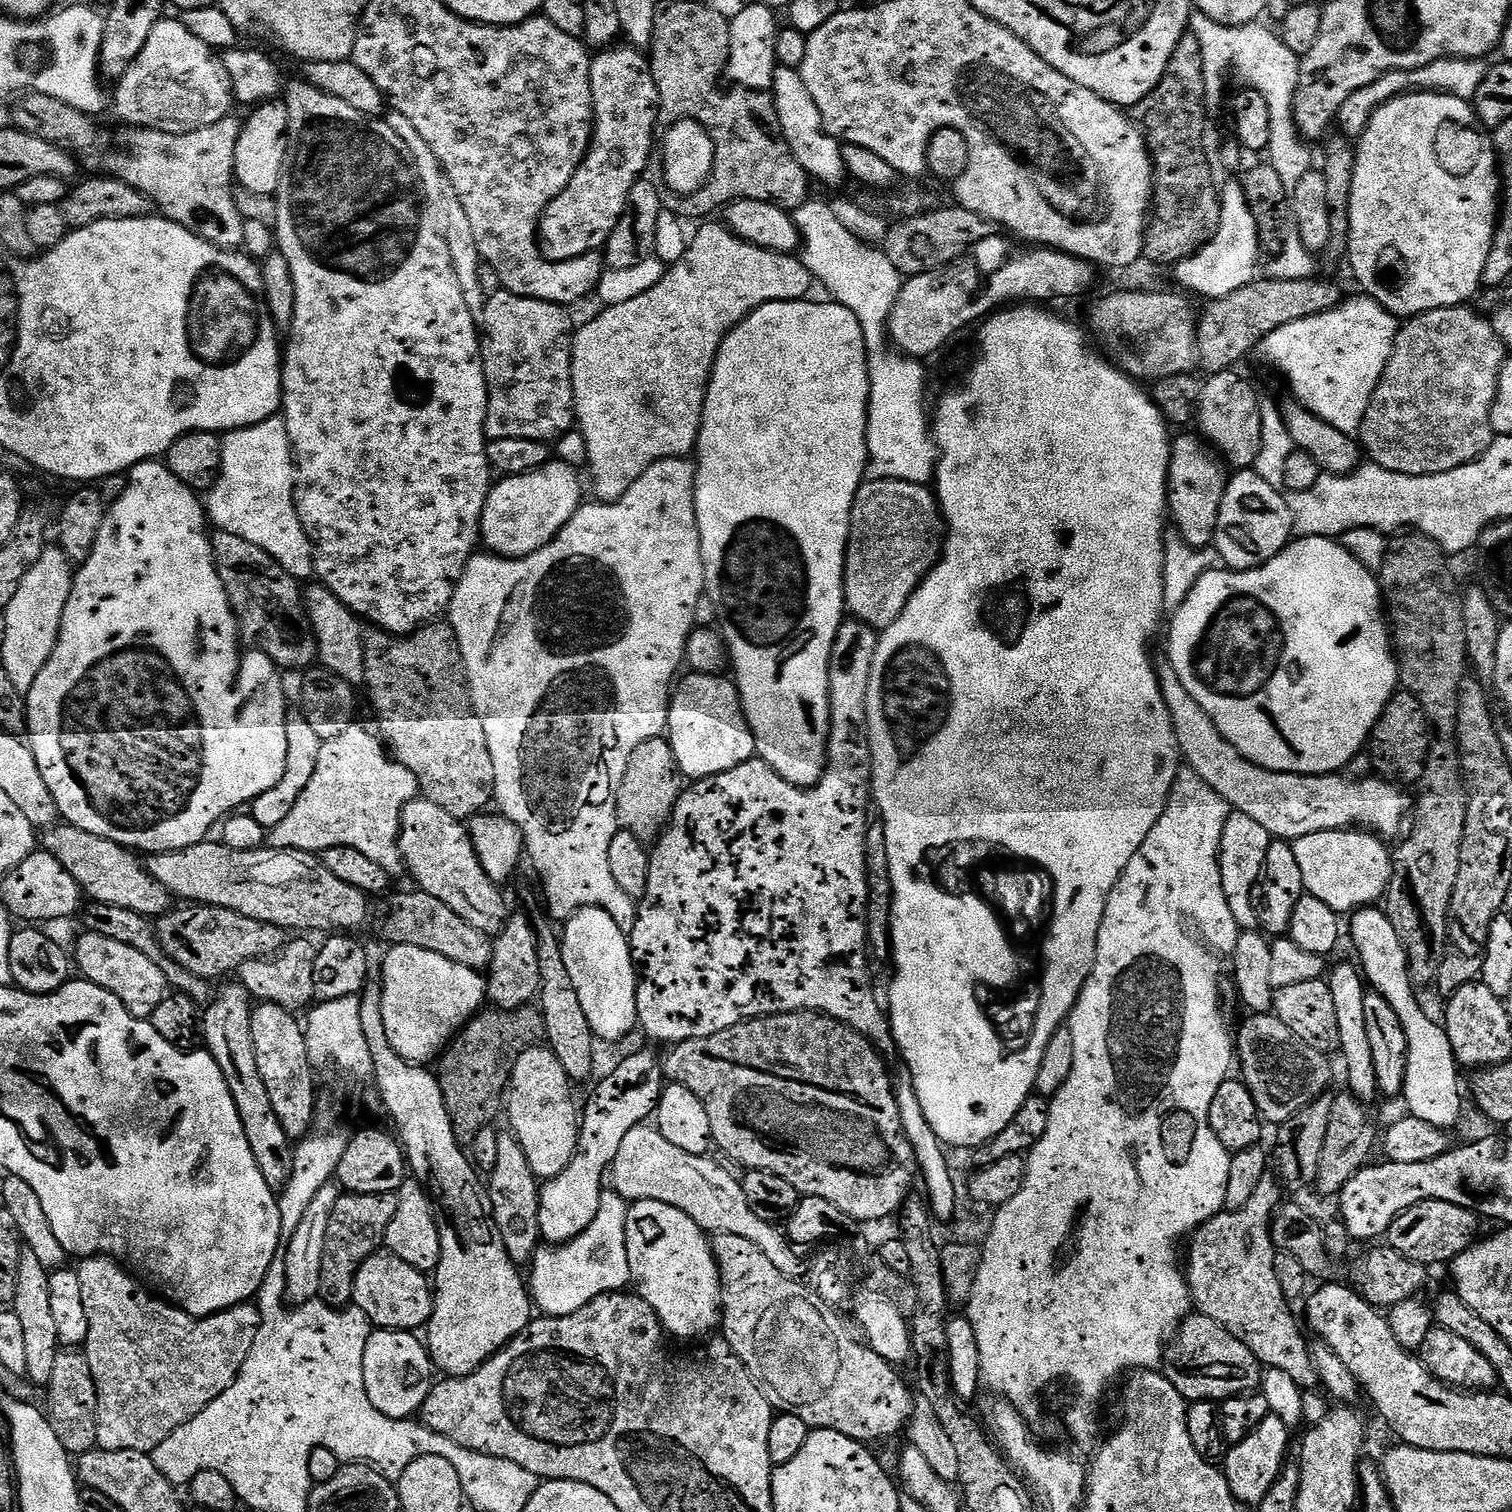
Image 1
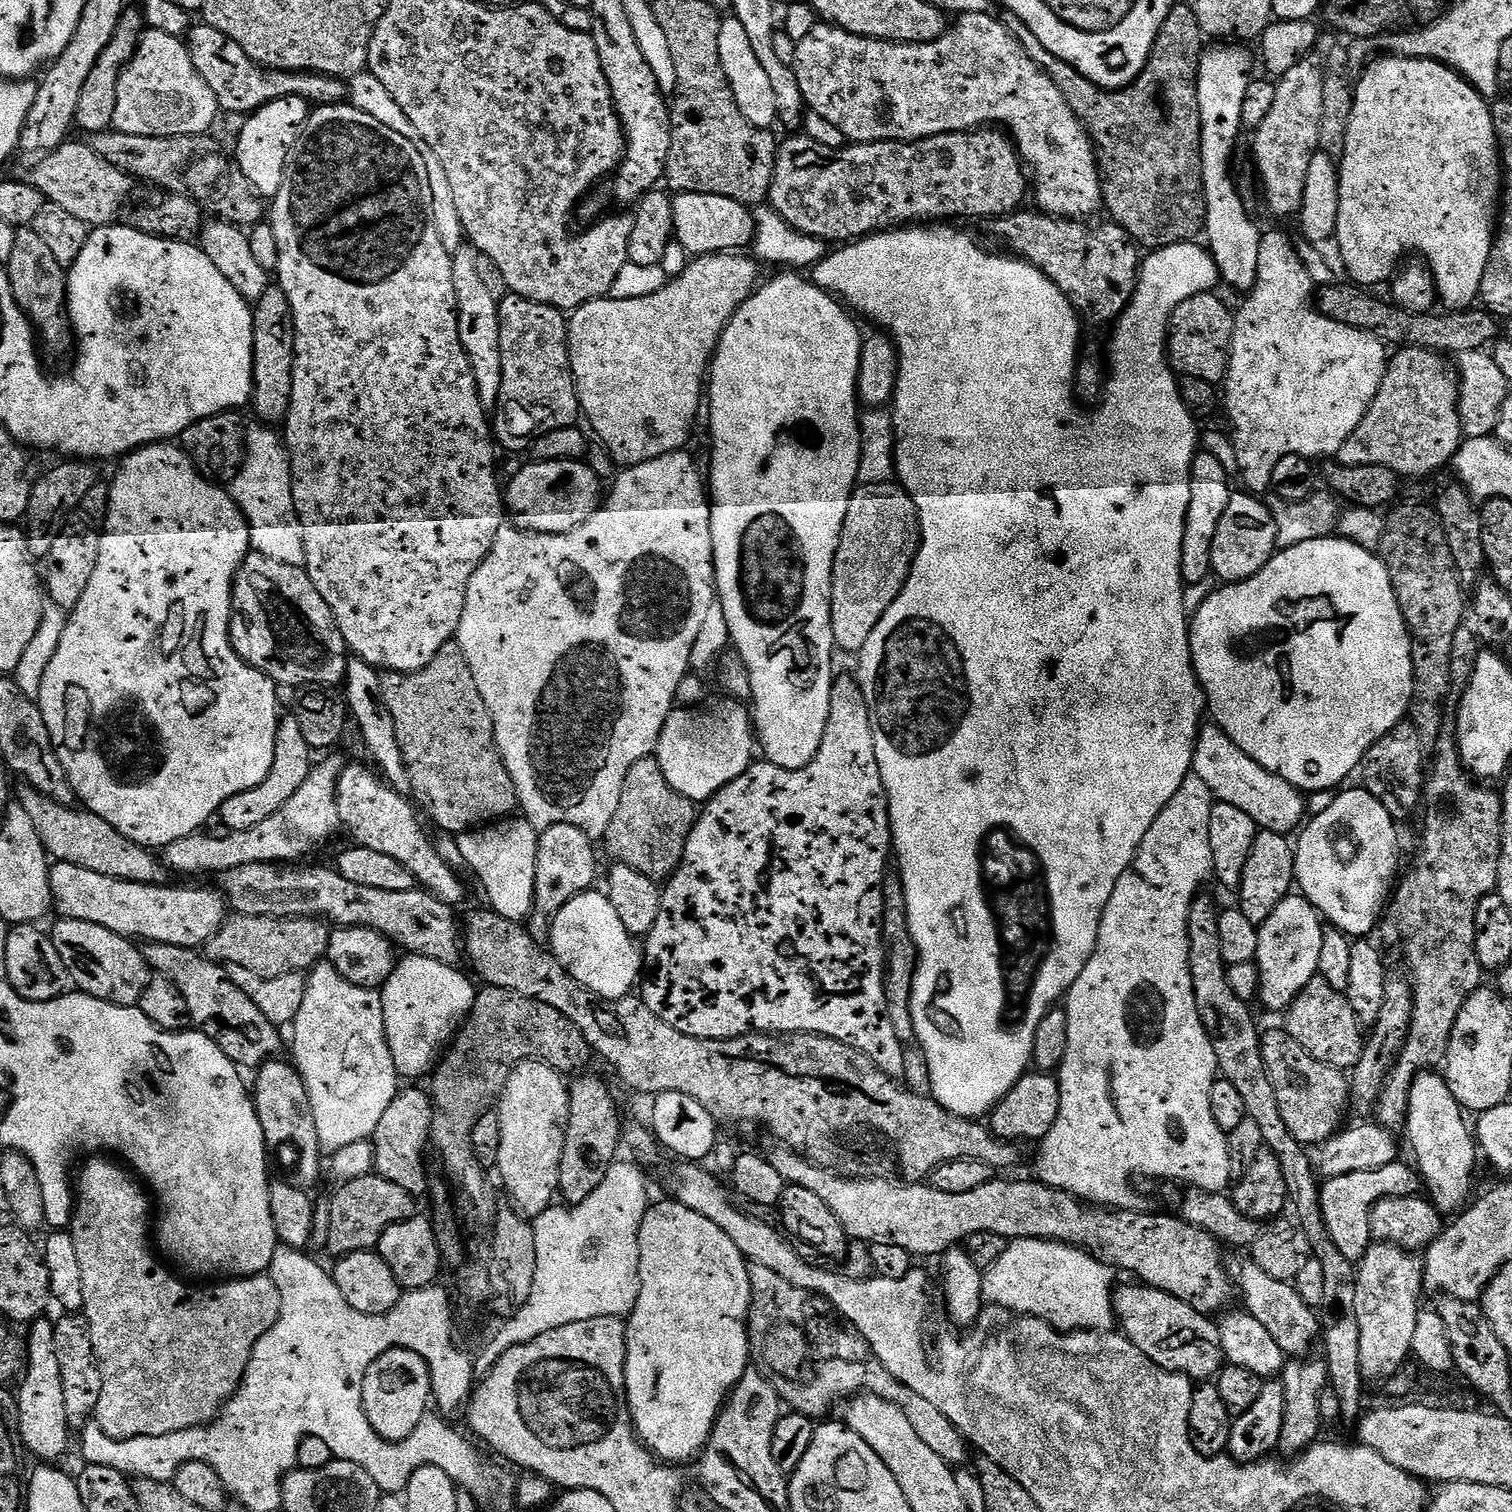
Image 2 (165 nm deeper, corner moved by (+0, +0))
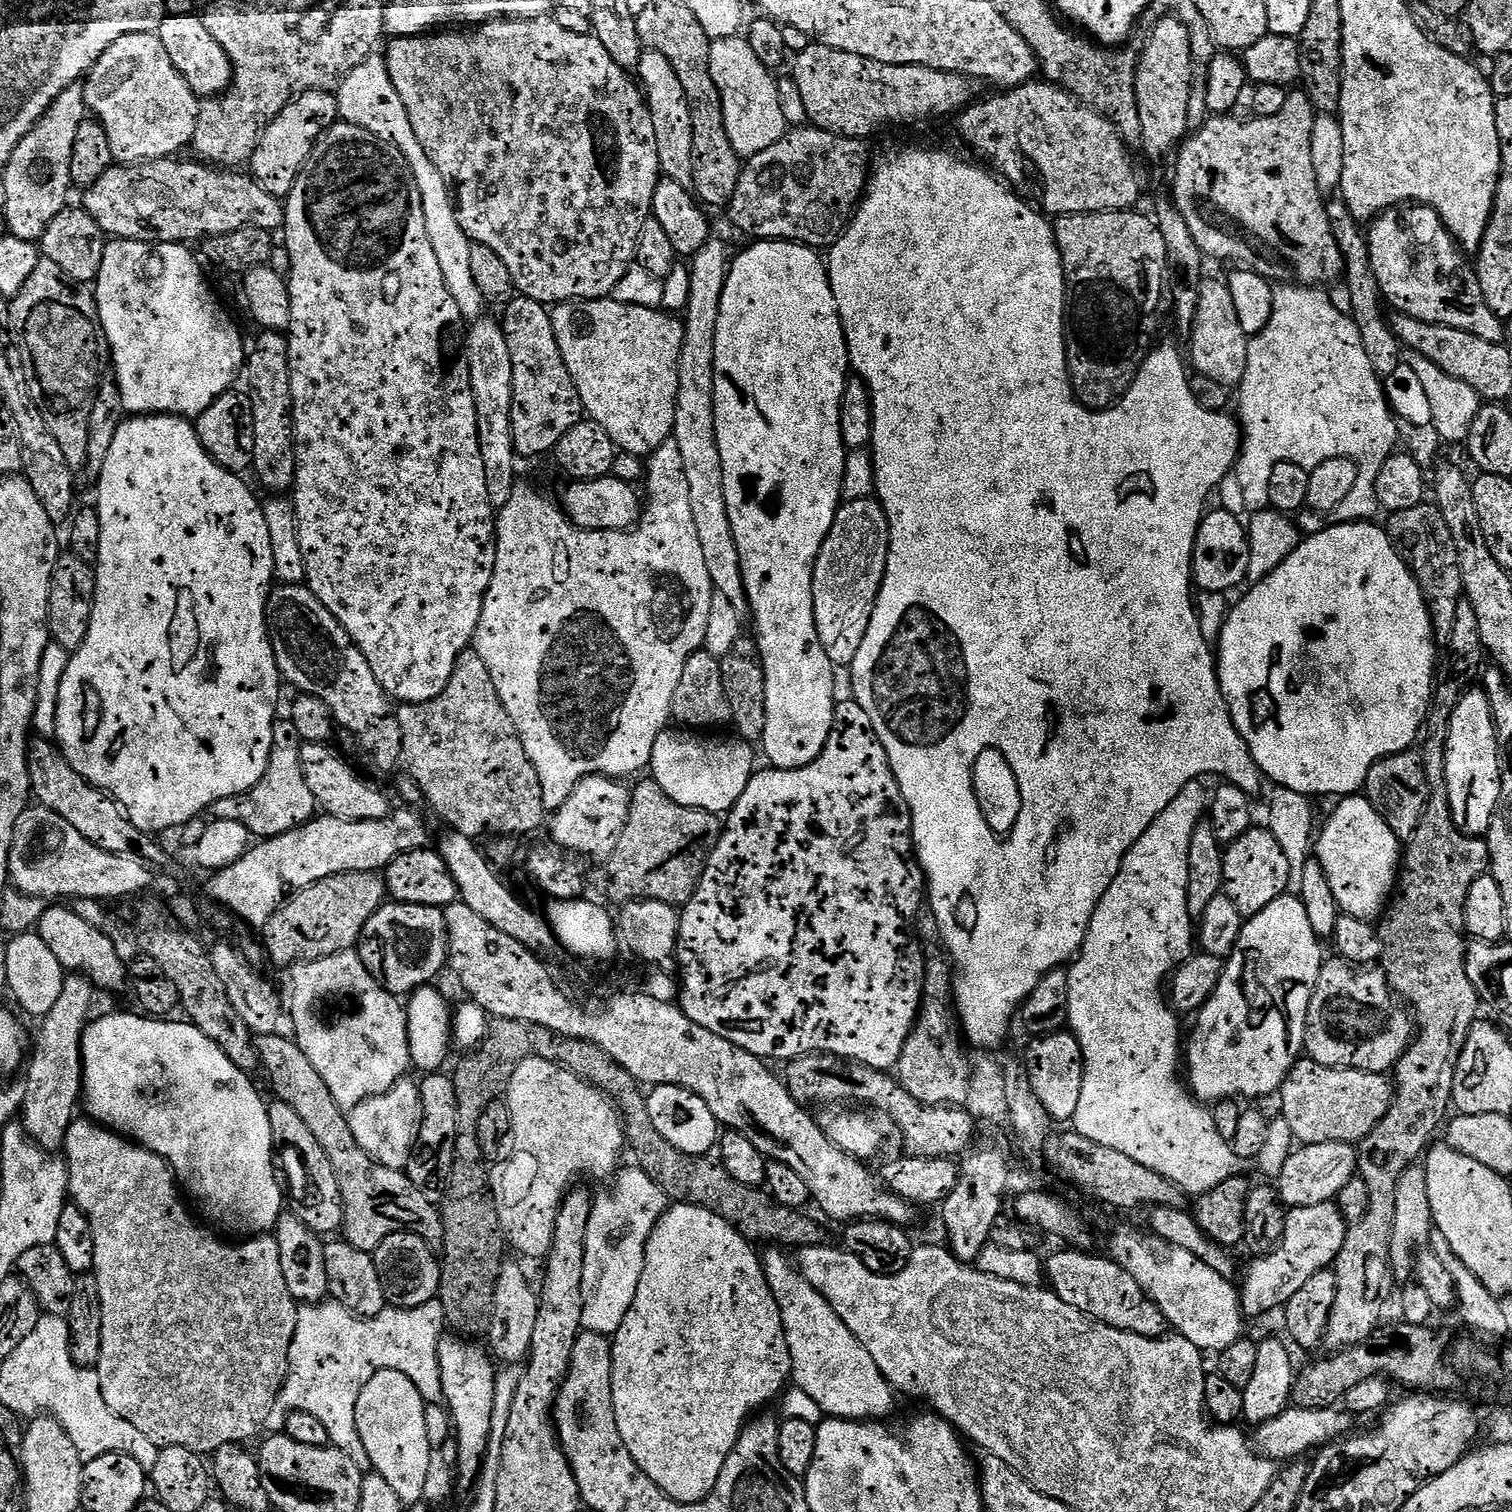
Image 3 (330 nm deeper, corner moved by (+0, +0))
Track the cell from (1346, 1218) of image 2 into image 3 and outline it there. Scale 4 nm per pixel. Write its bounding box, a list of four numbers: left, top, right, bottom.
[1240,1202,1348,1317]

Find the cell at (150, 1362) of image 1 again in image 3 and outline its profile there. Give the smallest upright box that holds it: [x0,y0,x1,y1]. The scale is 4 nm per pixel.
[62,1118,298,1454]

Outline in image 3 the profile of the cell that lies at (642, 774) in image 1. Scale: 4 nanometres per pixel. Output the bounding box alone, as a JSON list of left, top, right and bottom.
[606,778,721,906]

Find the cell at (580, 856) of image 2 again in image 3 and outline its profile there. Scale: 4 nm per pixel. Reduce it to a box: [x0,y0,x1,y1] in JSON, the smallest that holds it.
[551,774,632,862]

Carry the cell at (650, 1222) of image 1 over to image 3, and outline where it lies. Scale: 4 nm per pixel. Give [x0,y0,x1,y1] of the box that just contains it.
[611,1203,792,1504]

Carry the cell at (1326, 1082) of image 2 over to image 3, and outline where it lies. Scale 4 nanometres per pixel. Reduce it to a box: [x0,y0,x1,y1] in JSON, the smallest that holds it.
[1278,1058,1394,1145]

